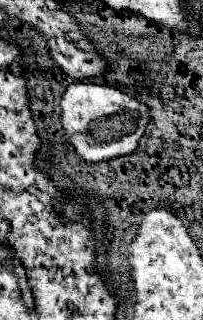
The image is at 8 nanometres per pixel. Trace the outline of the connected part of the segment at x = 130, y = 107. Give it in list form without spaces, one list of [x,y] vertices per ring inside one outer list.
[[[72,82],[62,98],[62,126],[86,162],[102,162],[116,156],[132,154],[150,122],[150,108],[136,98],[112,88],[90,82]]]

